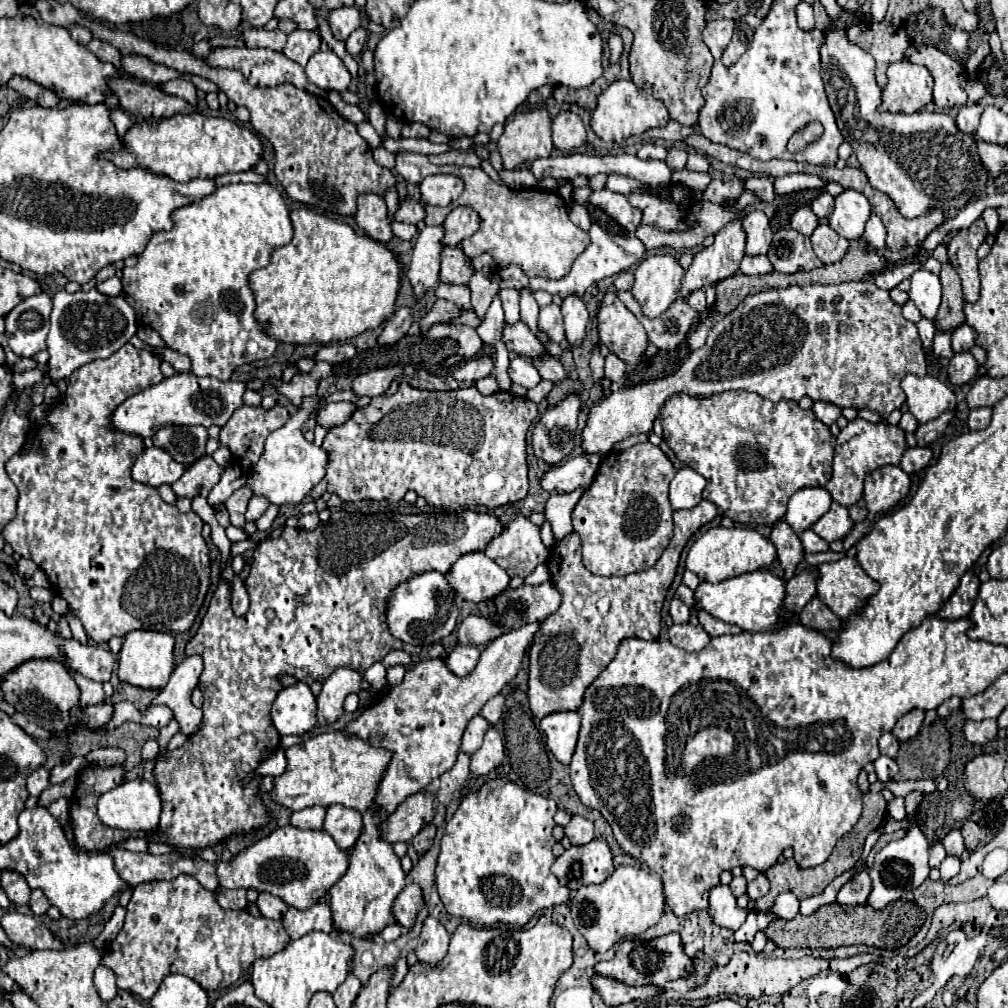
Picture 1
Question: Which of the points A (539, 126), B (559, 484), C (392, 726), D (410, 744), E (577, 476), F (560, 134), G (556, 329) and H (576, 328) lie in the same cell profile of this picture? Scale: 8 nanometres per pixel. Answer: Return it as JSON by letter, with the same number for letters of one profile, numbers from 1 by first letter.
{"A":1,"B":2,"C":3,"D":3,"E":2,"F":4,"G":5,"H":6}

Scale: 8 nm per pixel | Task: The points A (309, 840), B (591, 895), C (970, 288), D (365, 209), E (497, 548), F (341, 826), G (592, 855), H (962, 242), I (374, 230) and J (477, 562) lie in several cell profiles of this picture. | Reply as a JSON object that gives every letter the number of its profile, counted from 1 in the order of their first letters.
{"A":1,"B":2,"C":3,"D":4,"E":5,"F":6,"G":7,"H":3,"I":4,"J":8}

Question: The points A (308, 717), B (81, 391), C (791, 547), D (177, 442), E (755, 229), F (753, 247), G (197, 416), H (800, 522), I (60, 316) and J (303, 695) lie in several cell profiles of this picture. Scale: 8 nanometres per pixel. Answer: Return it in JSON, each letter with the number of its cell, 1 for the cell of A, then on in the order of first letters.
{"A":1,"B":2,"C":3,"D":4,"E":5,"F":5,"G":6,"H":7,"I":8,"J":1}

